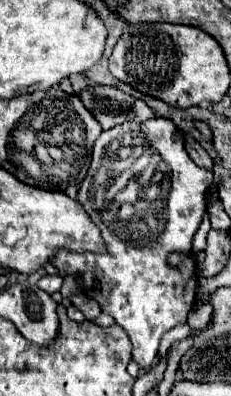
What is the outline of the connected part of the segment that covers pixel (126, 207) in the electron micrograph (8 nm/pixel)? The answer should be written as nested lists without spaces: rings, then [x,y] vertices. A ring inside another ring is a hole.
[[[153,118],[153,120],[147,120],[147,122],[125,122],[125,124],[119,124],[107,132],[101,132],[101,136],[97,138],[95,146],[93,146],[93,160],[91,160],[91,170],[89,174],[85,176],[85,180],[81,182],[81,188],[79,188],[79,196],[77,200],[83,204],[85,212],[91,216],[91,220],[97,224],[97,228],[101,230],[101,236],[107,244],[107,254],[91,254],[91,252],[69,252],[69,250],[59,250],[55,260],[53,260],[53,266],[59,268],[61,274],[77,274],[81,276],[83,280],[83,286],[85,286],[85,294],[91,296],[93,300],[99,302],[101,310],[109,316],[115,318],[115,322],[127,332],[131,344],[133,344],[133,352],[131,352],[131,360],[137,362],[143,370],[149,370],[153,366],[153,362],[157,360],[157,350],[159,350],[159,340],[161,336],[171,330],[173,326],[177,326],[179,322],[185,322],[187,320],[187,314],[191,312],[191,308],[195,306],[195,286],[197,286],[197,276],[195,276],[195,260],[191,258],[191,240],[193,240],[193,234],[197,232],[201,220],[203,220],[203,214],[207,210],[207,190],[209,186],[213,184],[213,172],[211,170],[205,170],[205,168],[199,168],[187,154],[185,146],[183,146],[183,132],[169,120],[169,118]],[[171,252],[185,252],[187,258],[183,260],[183,264],[179,268],[169,268],[167,264],[167,256]]]

